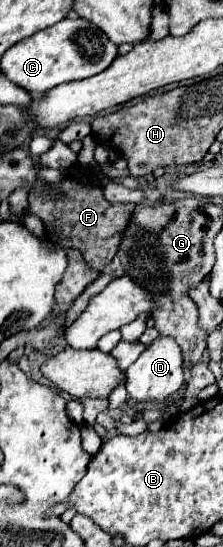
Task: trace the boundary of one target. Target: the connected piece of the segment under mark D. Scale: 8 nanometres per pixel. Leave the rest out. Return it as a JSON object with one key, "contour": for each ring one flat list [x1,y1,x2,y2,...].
{"contour":[[158,337,126,371,126,391,136,403,164,403,184,385,180,347,172,337]]}

